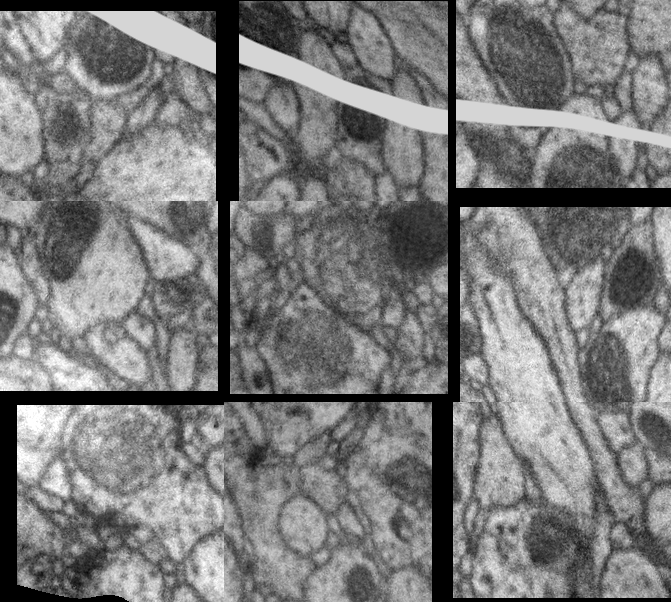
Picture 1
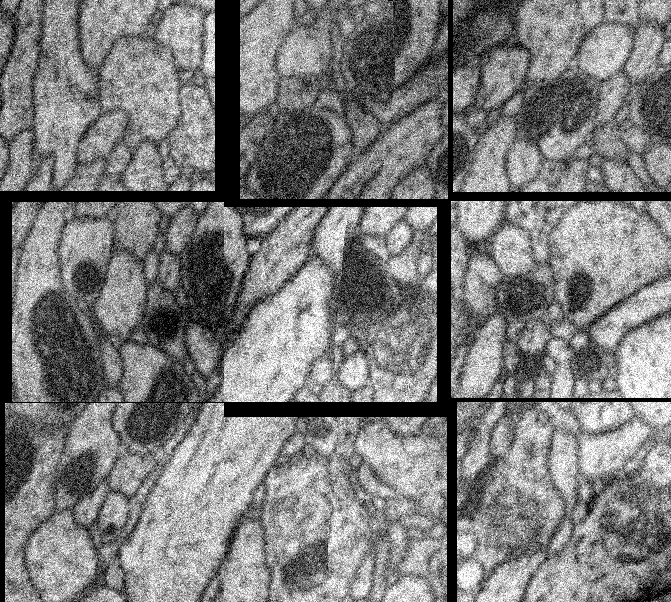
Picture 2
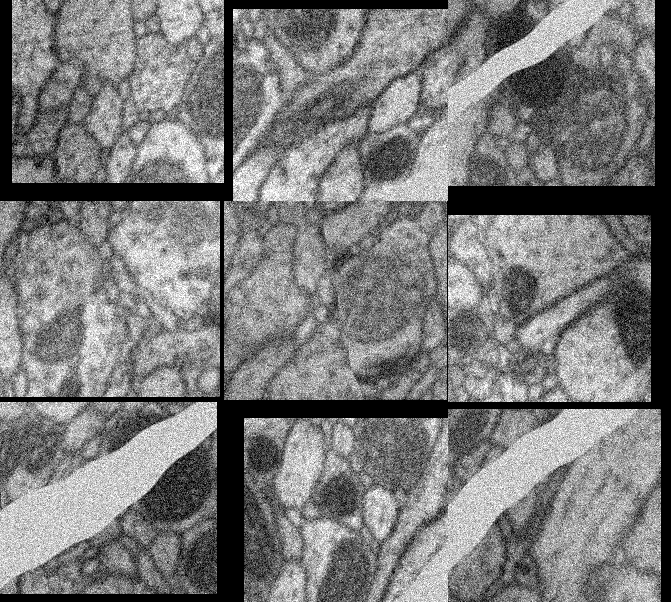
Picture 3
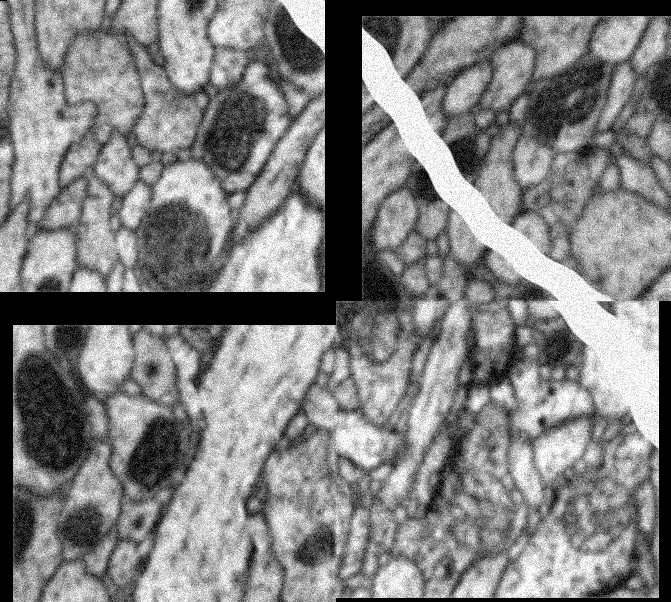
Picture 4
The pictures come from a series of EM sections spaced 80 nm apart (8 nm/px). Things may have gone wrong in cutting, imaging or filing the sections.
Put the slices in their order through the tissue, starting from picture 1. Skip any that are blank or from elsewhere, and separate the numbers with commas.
1, 3, 2, 4

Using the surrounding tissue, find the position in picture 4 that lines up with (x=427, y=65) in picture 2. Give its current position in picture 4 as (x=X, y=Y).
(x=417, y=62)

